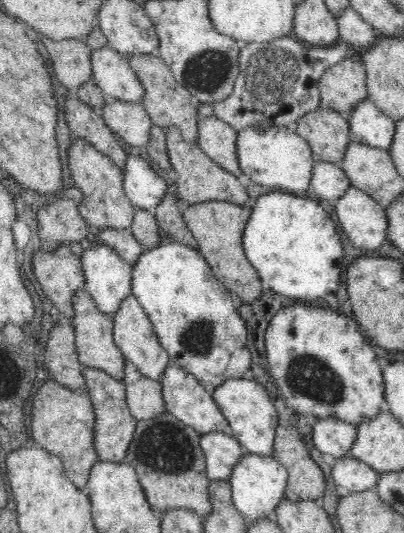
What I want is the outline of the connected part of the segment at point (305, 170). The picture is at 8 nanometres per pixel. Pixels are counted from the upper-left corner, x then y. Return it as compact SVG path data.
M257 123L236 132L236 158L247 182L279 188L293 195L311 195L310 180L316 158L297 131L274 124Z

